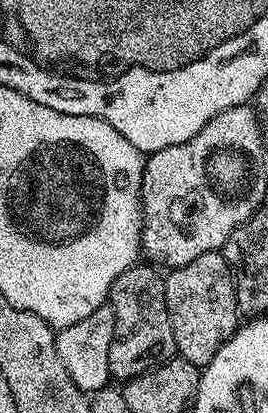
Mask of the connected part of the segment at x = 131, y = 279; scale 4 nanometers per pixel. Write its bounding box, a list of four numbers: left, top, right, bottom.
[108,263,176,383]

